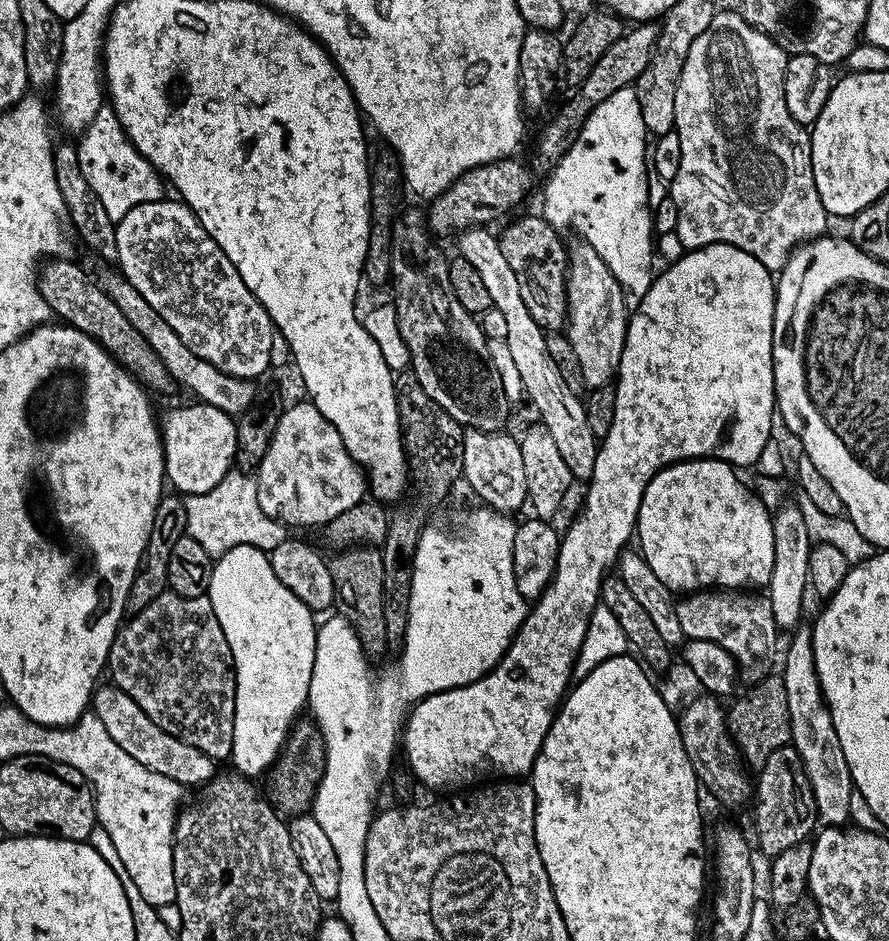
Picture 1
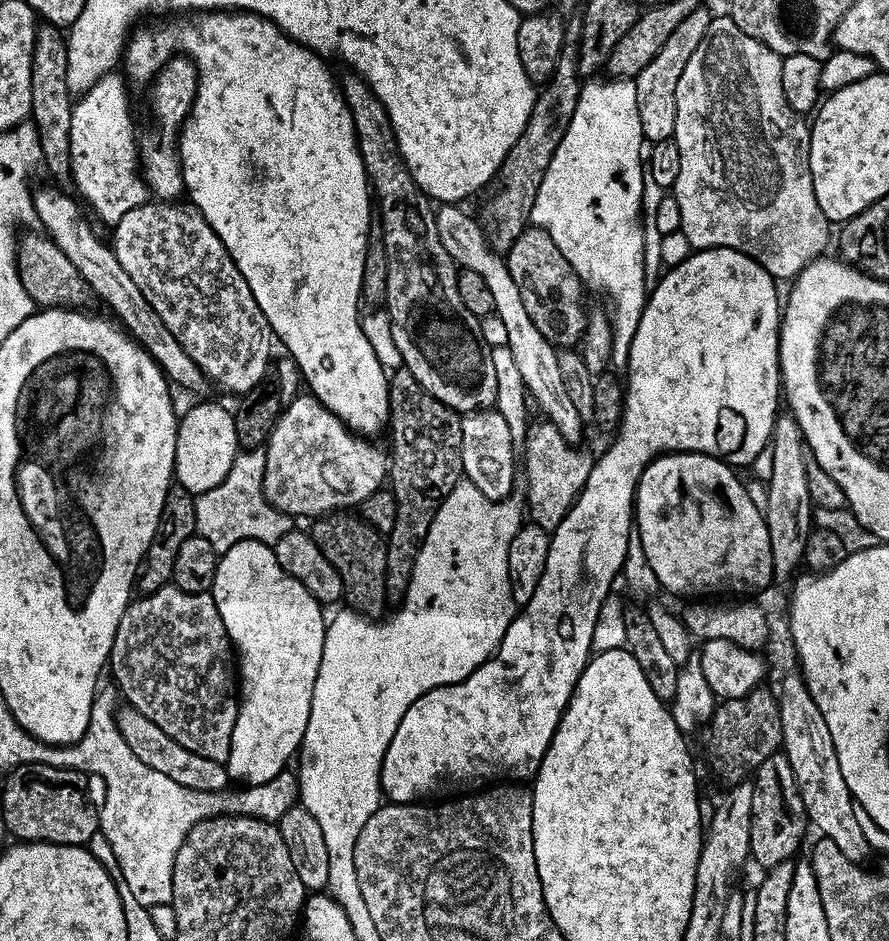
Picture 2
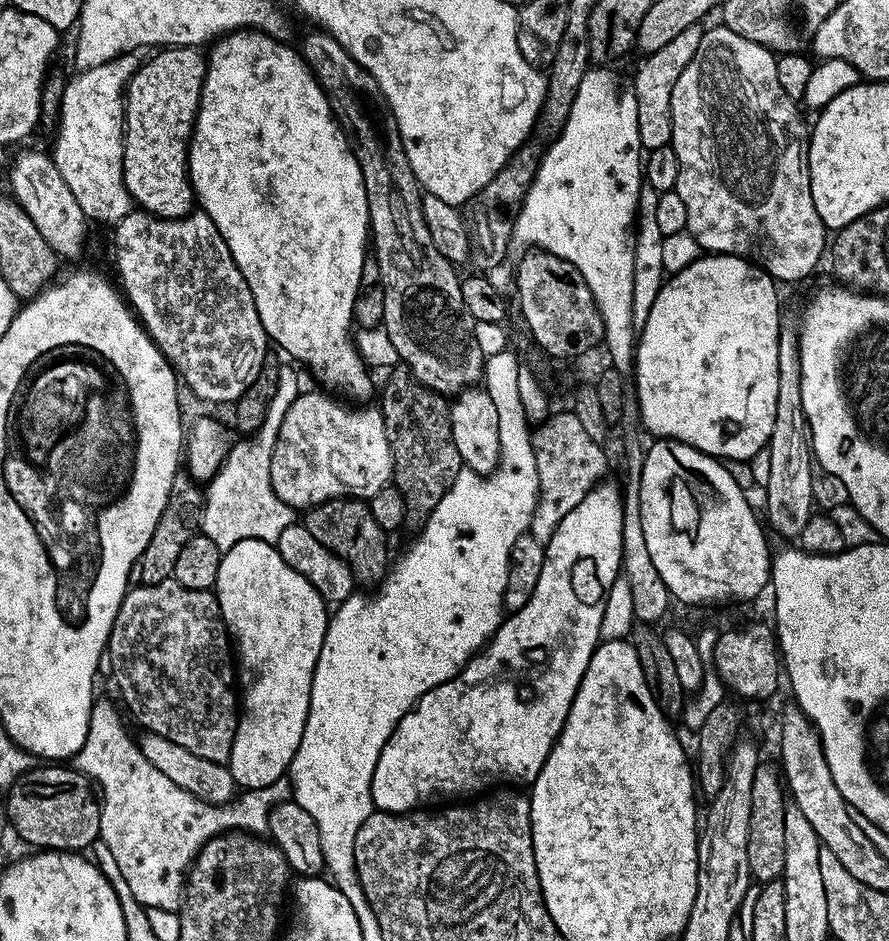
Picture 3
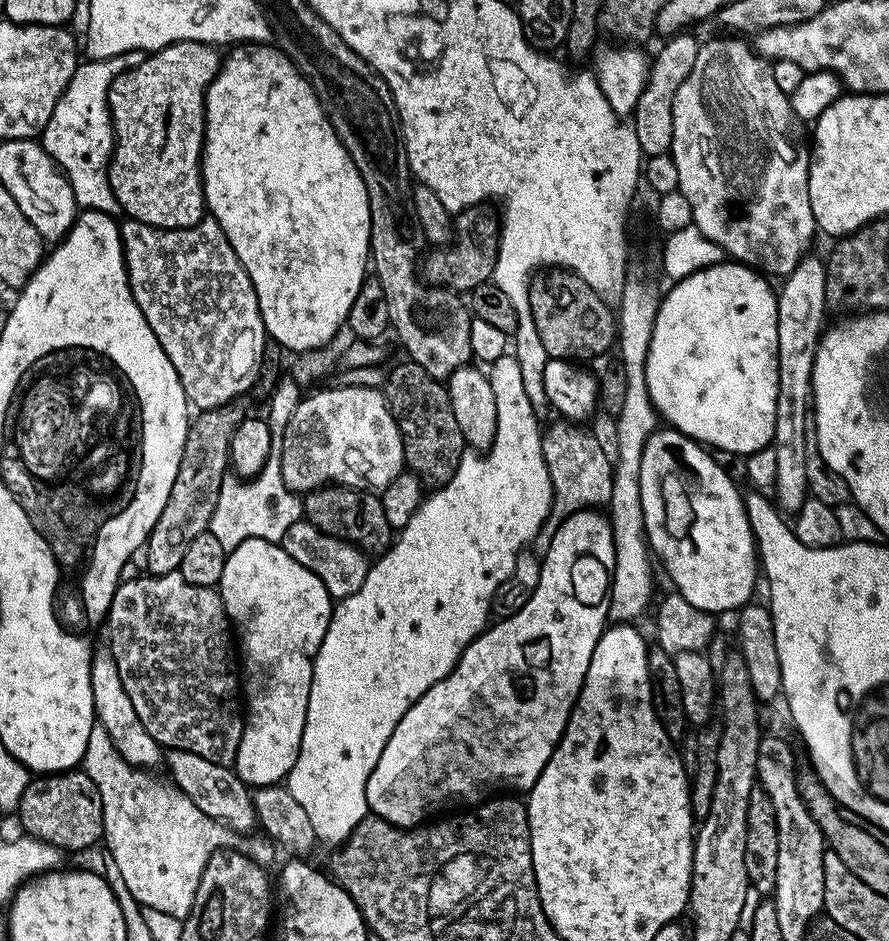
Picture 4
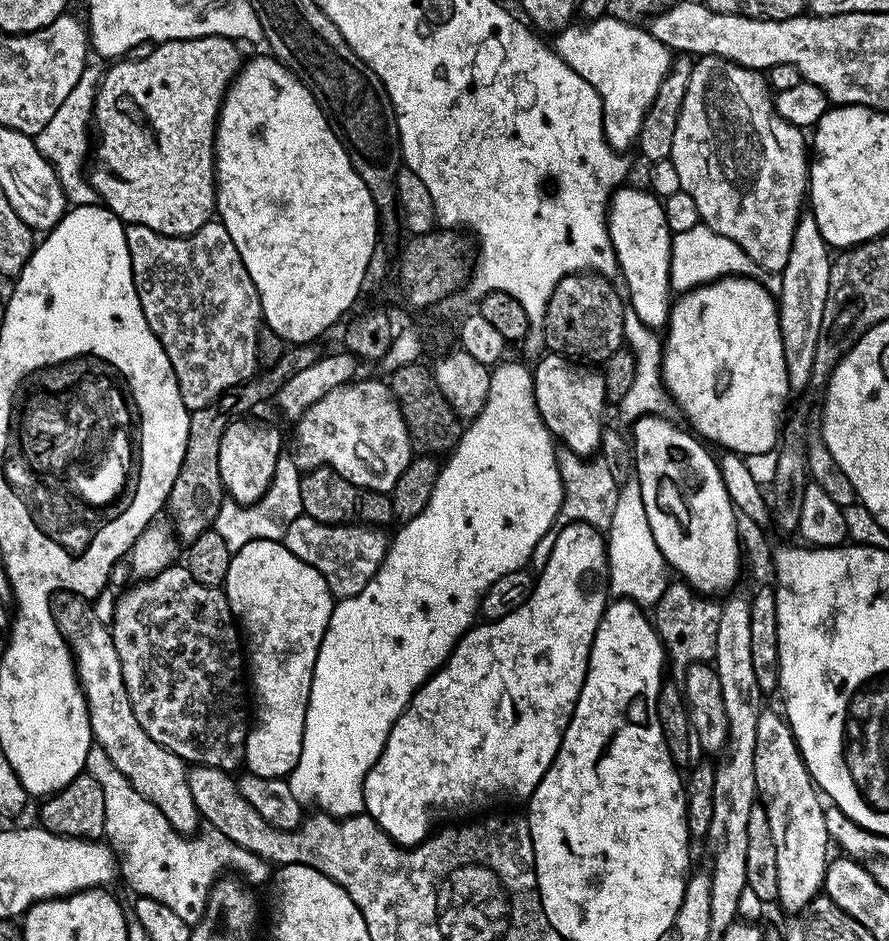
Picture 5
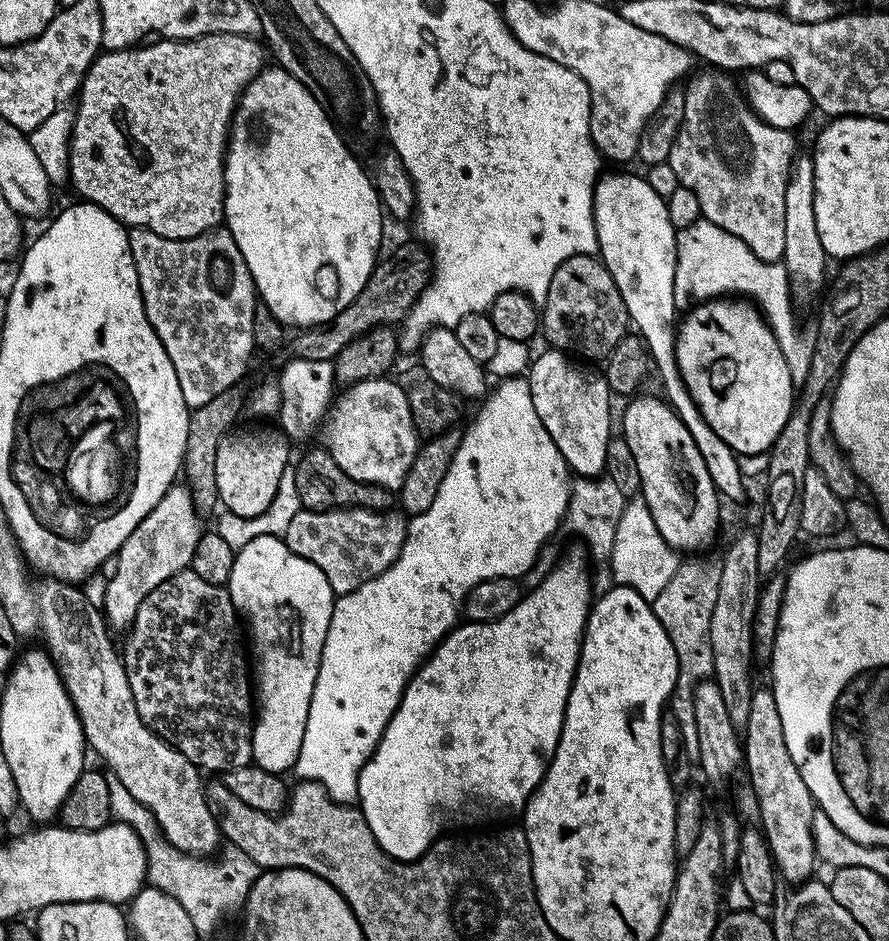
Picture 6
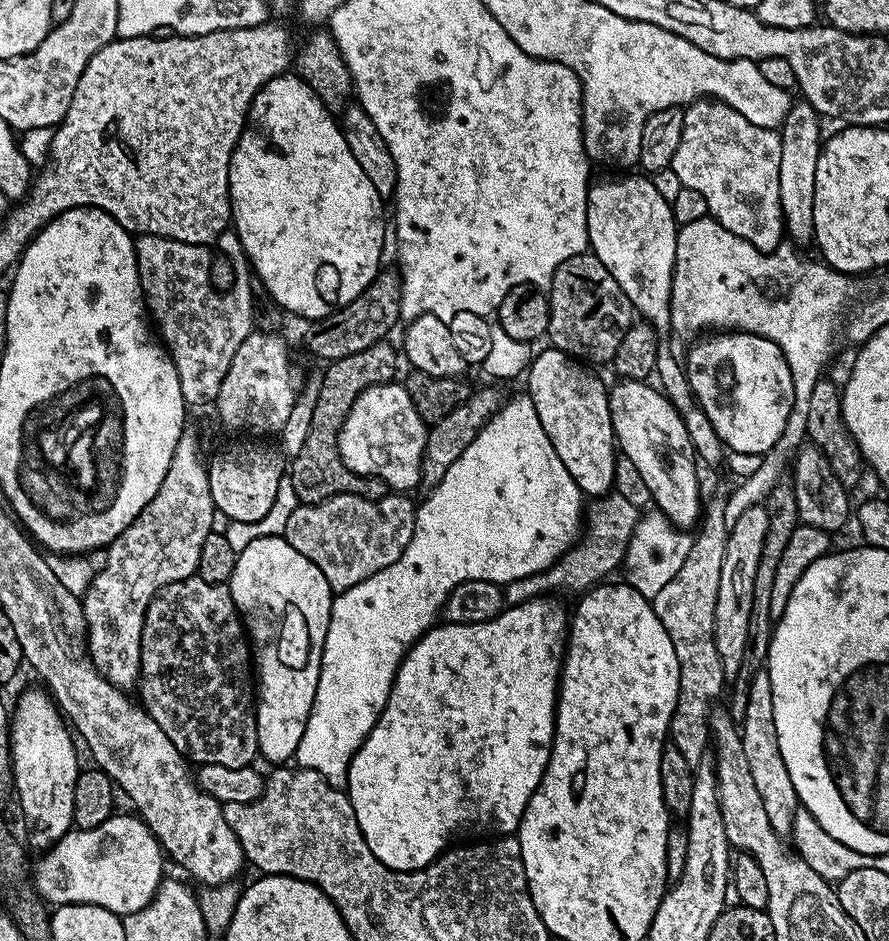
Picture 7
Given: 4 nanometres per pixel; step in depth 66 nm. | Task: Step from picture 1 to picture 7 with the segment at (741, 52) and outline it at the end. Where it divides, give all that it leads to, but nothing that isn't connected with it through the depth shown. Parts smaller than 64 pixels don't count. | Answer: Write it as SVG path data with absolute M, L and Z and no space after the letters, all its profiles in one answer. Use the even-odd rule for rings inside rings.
M707 98L696 100L684 108L682 142L678 142L678 151L672 159L673 172L678 174L683 187L698 190L698 194L706 198L711 219L726 226L730 234L746 238L750 246L763 252L773 252L786 236L782 202L778 198L778 165L781 162L782 142L777 129L754 126L754 122L746 122L738 110Z

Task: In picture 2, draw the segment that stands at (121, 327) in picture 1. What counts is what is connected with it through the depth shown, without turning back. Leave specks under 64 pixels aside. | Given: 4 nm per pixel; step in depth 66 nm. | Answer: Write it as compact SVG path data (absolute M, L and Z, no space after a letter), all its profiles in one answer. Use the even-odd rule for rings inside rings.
M36 232L21 235L14 248L18 278L22 282L26 294L30 294L30 298L41 309L83 309L84 303L93 299L92 287L82 278L82 274L78 274L74 262L70 262L70 258L66 258L66 254L62 254L62 250L58 250L56 243L47 234Z

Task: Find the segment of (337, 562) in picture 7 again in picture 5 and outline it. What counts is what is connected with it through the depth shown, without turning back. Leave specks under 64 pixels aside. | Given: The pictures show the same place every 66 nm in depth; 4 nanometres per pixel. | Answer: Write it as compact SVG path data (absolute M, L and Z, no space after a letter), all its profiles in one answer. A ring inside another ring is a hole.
M301 514L298 518L294 518L294 522L290 522L282 543L288 547L290 554L294 554L294 558L302 558L306 566L314 566L314 570L318 570L318 574L326 578L326 586L331 590L333 597L343 598L360 593L362 586L366 586L366 582L370 582L370 578L374 578L374 574L382 566L390 543L389 537L384 535L379 528L362 524L323 524Z

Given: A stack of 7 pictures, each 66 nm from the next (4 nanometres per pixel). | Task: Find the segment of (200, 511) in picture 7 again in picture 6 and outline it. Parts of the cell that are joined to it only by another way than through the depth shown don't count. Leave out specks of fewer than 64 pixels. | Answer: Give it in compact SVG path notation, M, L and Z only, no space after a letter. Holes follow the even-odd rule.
M177 482L166 490L162 502L158 502L158 506L154 506L154 510L150 510L142 522L138 522L134 534L126 538L116 553L116 569L112 577L107 577L104 585L102 611L109 629L131 628L138 614L138 606L142 606L142 598L146 598L150 590L162 586L166 578L185 571L191 565L194 546L198 546L202 535L200 519L201 513L194 506L187 483Z

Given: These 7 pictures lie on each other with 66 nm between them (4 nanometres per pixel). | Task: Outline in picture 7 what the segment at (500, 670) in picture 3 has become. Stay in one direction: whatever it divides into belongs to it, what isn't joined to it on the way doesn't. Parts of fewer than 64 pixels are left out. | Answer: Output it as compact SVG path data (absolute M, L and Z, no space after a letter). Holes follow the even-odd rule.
M541 598L539 600L528 600L524 604L513 604L505 607L500 615L495 616L492 620L487 620L481 624L450 624L441 623L439 626L433 626L425 636L420 637L415 644L409 647L408 652L404 656L404 661L398 666L396 677L392 683L390 690L390 698L386 702L386 706L382 710L382 714L378 718L378 722L374 726L374 730L370 730L370 734L362 742L362 746L354 754L354 758L348 767L348 779L346 781L346 791L350 802L354 806L354 814L358 818L358 826L362 830L362 834L366 838L366 846L370 846L370 850L374 850L374 858L378 858L378 862L382 862L388 868L394 869L395 872L413 872L419 868L424 868L427 864L433 864L436 857L449 847L451 836L456 836L459 832L488 832L484 834L512 834L517 831L524 817L526 806L530 802L530 798L534 794L534 790L542 782L544 771L548 765L548 760L552 757L552 739L556 733L556 697L560 691L560 670L564 667L564 649L568 642L568 630L570 627L569 609L564 609L556 598Z

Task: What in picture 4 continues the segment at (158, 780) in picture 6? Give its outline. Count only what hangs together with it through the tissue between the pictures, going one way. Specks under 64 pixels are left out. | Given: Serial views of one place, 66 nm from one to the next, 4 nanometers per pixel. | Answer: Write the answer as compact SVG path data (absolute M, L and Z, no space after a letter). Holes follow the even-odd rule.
M97 651L92 657L91 692L94 694L96 718L99 727L105 728L114 742L114 746L131 764L145 770L155 769L155 764L162 760L162 749L150 734L146 734L146 726L138 718L134 706L130 703L129 695L122 686L118 675L116 660L111 651Z

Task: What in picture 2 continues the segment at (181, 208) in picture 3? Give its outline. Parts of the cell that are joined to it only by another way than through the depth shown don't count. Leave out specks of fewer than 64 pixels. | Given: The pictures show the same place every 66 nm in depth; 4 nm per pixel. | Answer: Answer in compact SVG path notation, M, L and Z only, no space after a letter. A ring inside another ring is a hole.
M174 56L166 61L152 77L152 124L156 129L139 137L139 171L149 193L160 202L176 202L185 195L184 179L180 173L178 137L184 120L196 97L198 74L194 62L186 56ZM181 196L181 197L180 197Z

